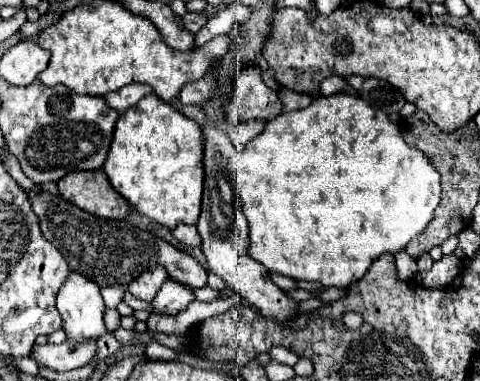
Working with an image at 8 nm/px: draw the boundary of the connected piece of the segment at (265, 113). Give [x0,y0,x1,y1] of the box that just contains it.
[226,64,284,124]

